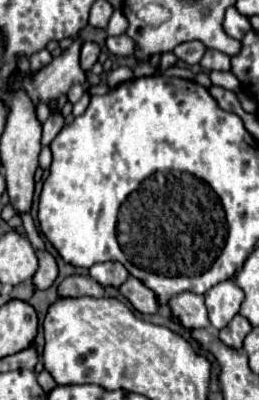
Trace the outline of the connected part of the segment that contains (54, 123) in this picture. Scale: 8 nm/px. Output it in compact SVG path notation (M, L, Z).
M55 100L49 102L49 108L51 108L51 116L49 116L47 122L43 124L43 138L41 138L41 144L43 144L43 146L49 146L51 140L59 134L59 130L61 130L63 124L65 124L61 112L57 110L57 102L55 102Z

